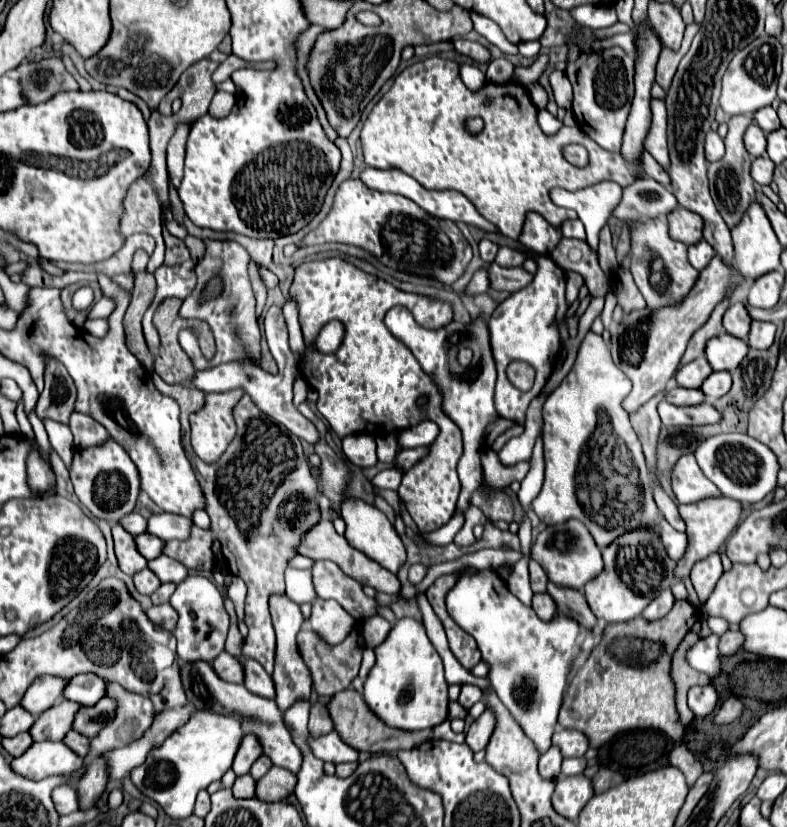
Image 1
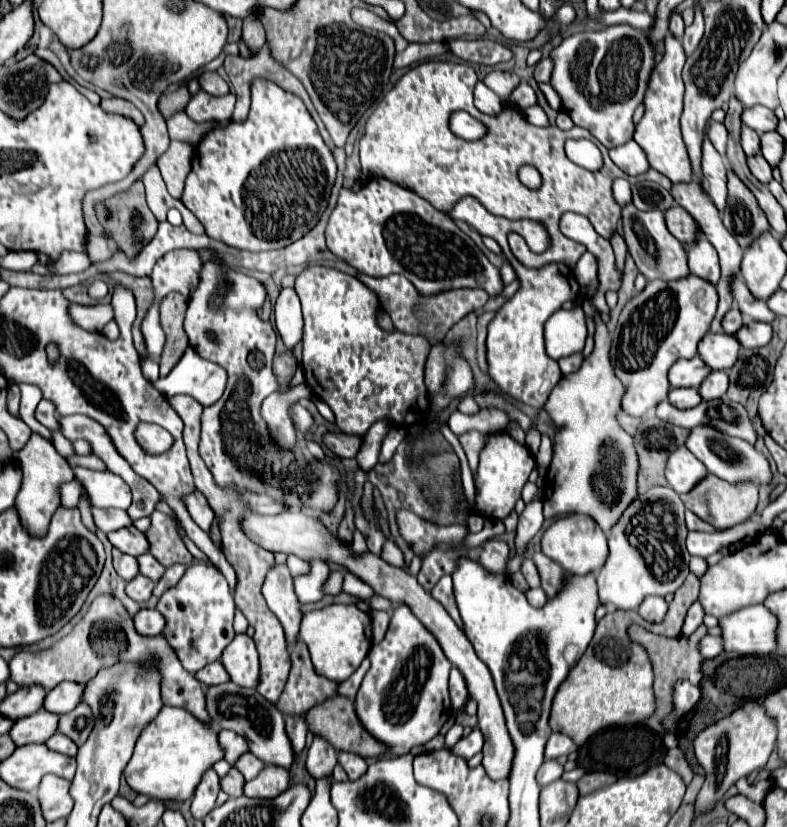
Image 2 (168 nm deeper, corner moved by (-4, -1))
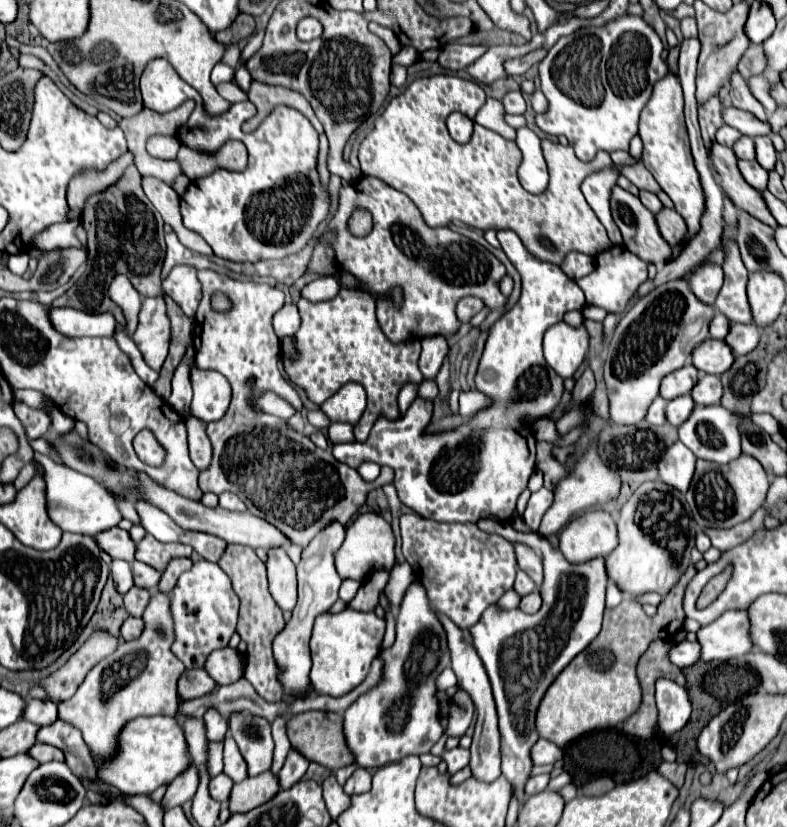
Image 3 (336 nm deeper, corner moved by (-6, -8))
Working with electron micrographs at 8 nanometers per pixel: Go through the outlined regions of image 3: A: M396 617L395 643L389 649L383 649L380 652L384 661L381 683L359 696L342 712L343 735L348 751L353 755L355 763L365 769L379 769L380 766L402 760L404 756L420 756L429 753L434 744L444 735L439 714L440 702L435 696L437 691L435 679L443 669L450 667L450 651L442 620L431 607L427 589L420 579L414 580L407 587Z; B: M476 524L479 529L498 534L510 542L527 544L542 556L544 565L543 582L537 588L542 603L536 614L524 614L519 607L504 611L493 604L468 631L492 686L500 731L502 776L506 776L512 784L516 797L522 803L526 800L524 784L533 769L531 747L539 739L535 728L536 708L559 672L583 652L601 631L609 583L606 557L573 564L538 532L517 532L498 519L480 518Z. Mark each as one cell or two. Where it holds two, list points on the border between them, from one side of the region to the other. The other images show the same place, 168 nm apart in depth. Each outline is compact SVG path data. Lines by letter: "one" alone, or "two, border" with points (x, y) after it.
A: one
B: one

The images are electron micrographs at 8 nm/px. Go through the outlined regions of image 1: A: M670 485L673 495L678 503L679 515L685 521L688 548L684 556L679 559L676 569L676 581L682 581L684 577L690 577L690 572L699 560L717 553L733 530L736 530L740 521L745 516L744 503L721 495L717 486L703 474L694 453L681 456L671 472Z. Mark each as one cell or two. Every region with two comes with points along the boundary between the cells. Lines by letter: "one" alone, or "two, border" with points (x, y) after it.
A: two, border (721, 495), (699, 499), (692, 503), (678, 503)

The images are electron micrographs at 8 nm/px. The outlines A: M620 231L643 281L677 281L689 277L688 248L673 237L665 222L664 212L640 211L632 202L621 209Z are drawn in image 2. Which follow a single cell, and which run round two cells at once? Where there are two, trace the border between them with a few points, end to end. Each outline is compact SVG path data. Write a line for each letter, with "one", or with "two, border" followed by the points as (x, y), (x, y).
A: one

